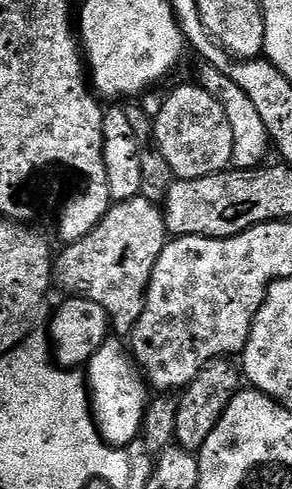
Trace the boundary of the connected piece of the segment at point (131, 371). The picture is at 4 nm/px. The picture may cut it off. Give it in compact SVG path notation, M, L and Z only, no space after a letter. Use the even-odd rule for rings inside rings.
M107 338L101 349L97 349L97 353L93 353L91 360L85 364L85 374L91 397L91 414L100 437L113 447L130 447L131 442L140 438L149 402L148 384L130 346L122 338Z

